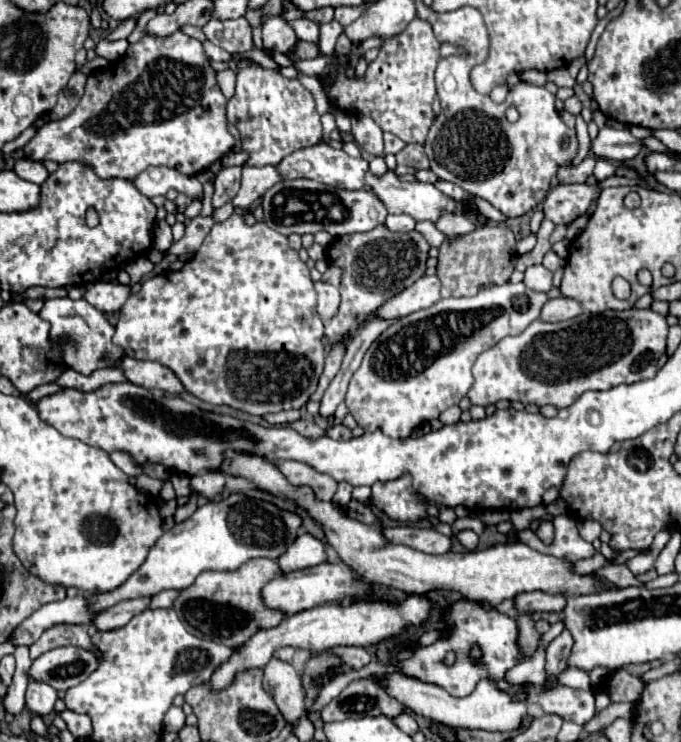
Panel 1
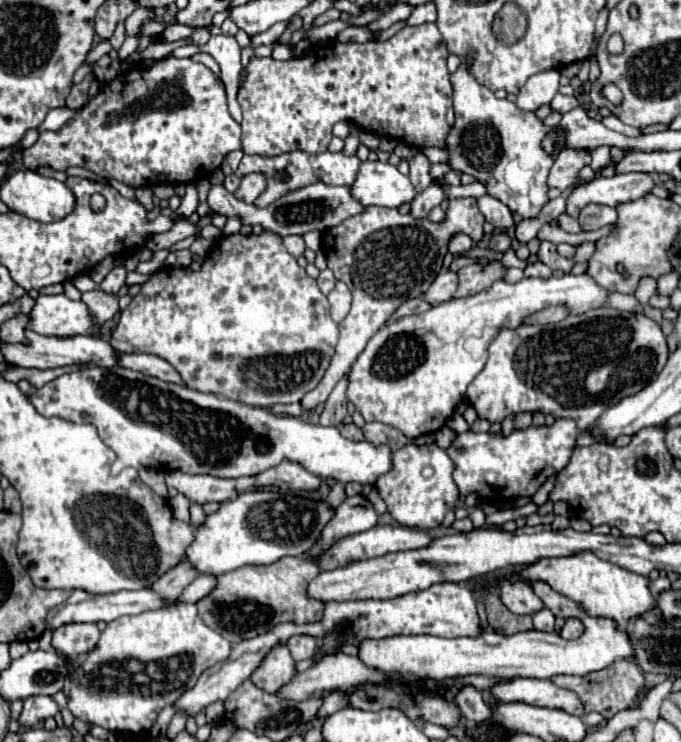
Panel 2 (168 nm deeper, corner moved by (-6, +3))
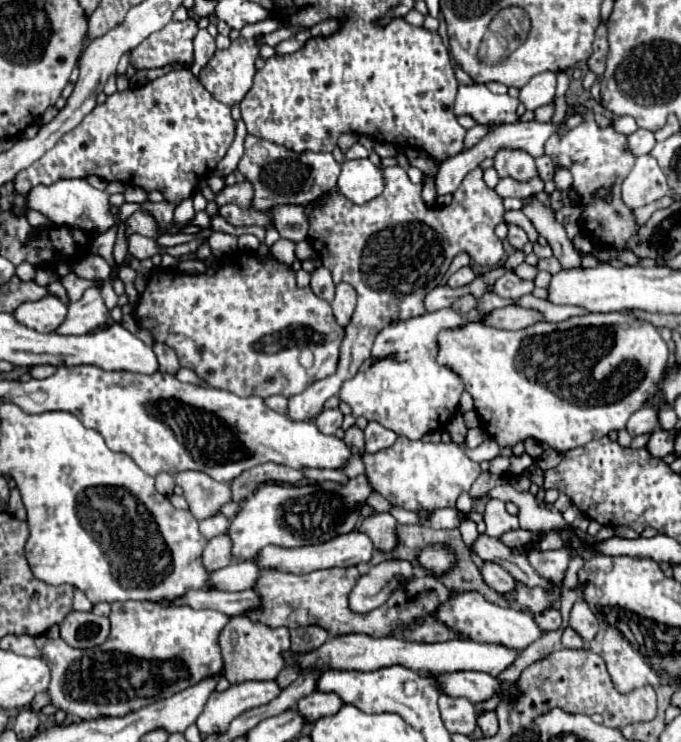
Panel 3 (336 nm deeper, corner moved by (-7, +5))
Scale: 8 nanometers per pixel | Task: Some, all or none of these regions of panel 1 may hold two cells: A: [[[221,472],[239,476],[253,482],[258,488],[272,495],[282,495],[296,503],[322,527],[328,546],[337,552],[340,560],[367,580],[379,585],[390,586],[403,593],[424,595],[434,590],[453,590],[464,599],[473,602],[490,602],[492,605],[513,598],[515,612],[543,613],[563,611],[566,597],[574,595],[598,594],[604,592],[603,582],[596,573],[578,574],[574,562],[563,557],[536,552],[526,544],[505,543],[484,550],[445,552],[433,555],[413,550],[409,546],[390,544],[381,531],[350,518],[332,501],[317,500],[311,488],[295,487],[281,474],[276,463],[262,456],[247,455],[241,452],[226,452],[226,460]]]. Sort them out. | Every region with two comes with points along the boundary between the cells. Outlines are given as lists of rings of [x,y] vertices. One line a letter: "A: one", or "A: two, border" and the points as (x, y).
A: two, border (512, 597), (521, 591), (534, 590), (561, 594), (565, 597)

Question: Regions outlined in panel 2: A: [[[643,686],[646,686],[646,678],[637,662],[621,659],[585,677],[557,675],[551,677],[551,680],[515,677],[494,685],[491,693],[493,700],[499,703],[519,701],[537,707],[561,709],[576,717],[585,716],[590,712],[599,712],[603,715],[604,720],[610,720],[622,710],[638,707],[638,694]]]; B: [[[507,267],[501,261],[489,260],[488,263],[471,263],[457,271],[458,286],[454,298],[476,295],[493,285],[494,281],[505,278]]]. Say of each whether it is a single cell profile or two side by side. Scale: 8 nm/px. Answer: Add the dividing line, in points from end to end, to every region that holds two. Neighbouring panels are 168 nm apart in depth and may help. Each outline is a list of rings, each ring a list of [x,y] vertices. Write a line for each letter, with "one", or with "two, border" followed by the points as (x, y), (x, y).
A: two, border (550, 680), (559, 686), (571, 688), (577, 694), (586, 712)
B: one

